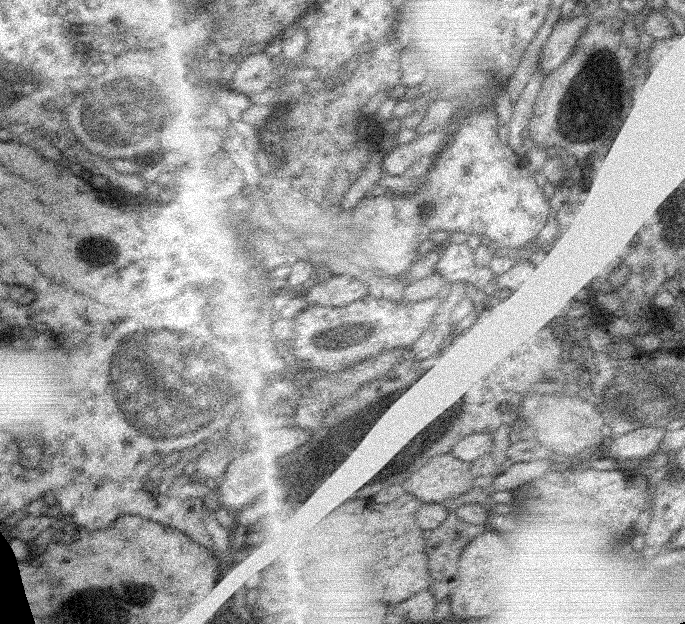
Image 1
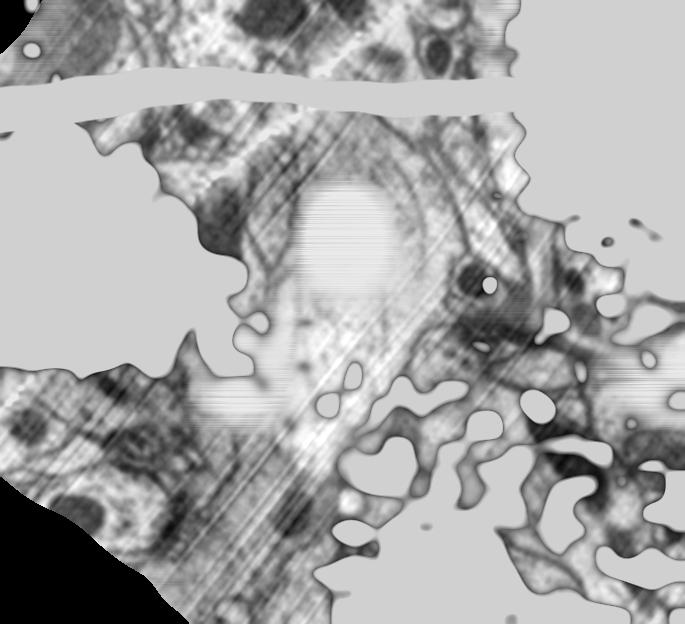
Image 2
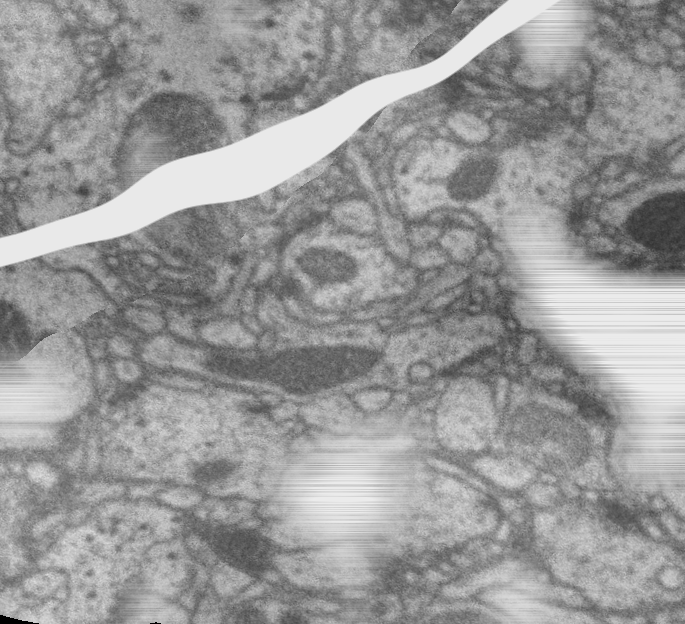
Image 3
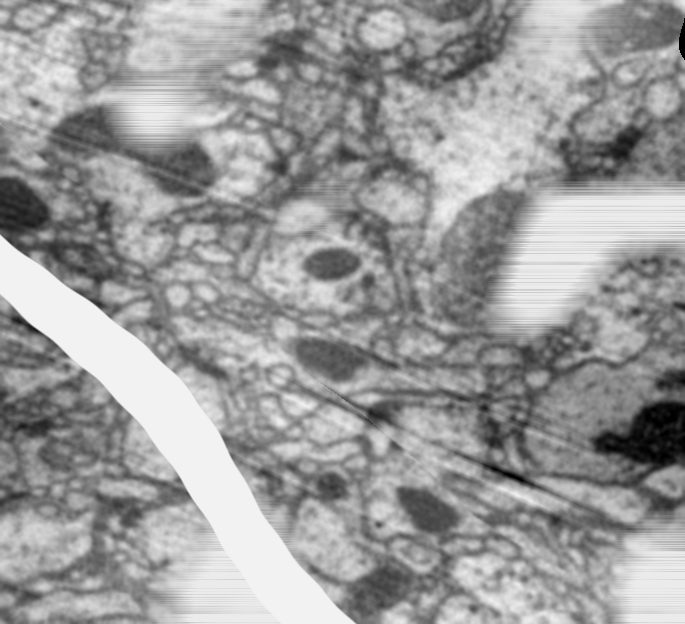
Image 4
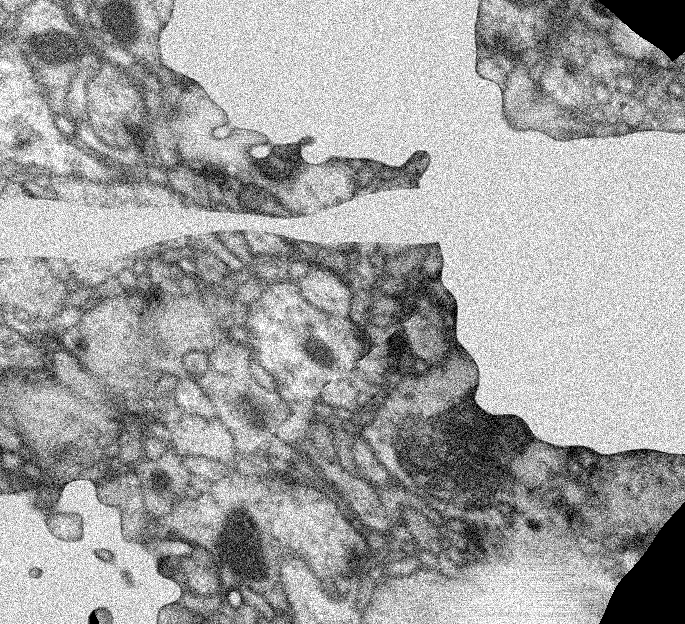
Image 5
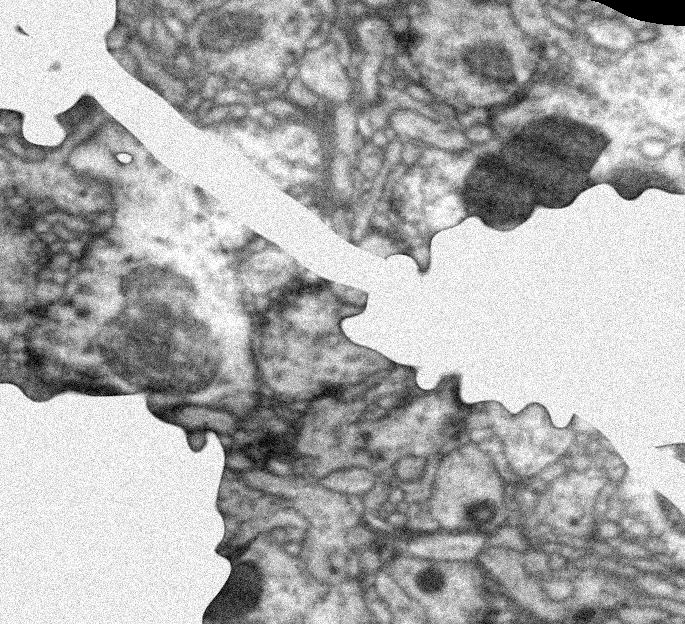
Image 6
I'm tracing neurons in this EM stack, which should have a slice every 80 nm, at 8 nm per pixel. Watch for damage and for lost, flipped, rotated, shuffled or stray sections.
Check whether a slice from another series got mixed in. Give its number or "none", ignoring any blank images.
2

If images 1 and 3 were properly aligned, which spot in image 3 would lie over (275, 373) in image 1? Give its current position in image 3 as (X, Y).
(268, 272)

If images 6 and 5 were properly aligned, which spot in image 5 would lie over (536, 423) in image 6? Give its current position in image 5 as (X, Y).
(94, 200)

